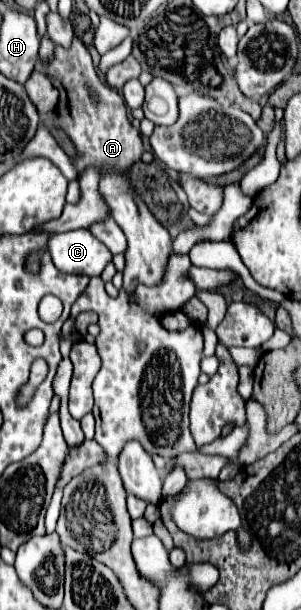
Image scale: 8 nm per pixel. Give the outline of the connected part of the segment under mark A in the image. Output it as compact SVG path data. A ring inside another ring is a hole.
M74 35L72 45L68 49L56 45L54 55L48 63L38 59L36 71L44 73L58 91L62 87L60 99L56 105L56 117L48 115L42 123L46 127L62 129L70 137L78 153L78 157L74 159L76 173L82 173L88 167L94 167L100 171L100 195L110 207L110 215L116 219L116 223L126 235L128 247L124 251L124 257L126 257L124 289L132 293L136 283L144 283L144 285L160 283L164 273L164 263L168 261L168 255L172 251L172 239L166 227L150 213L150 209L140 199L140 195L136 193L136 189L128 179L128 169L142 157L144 145L142 145L140 131L134 129L128 121L128 107L122 95L112 87L108 87L98 77L92 65L92 57L88 49L82 45L78 35ZM86 85L94 91L94 95L98 97L98 103L92 101Z

